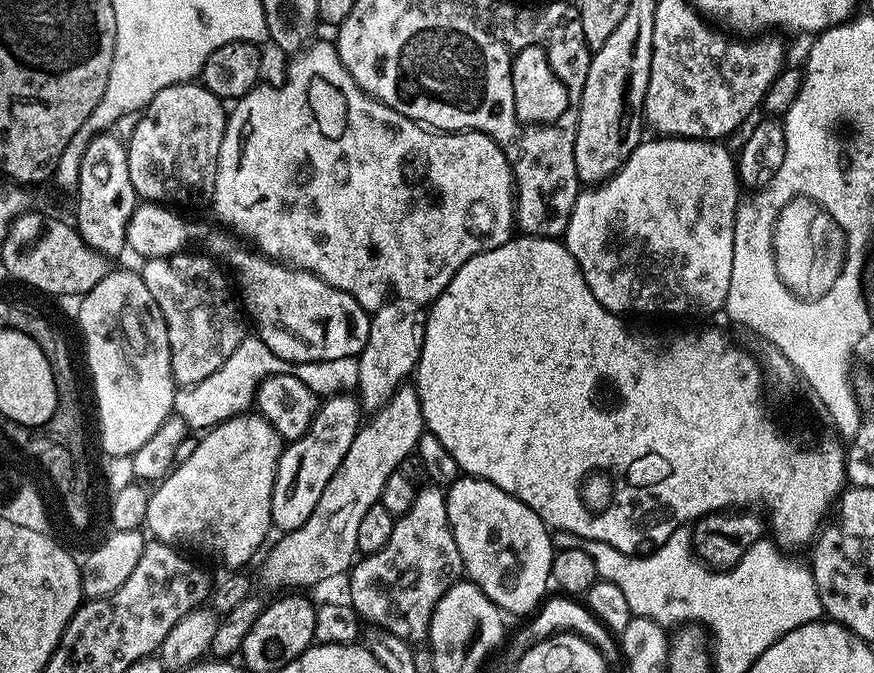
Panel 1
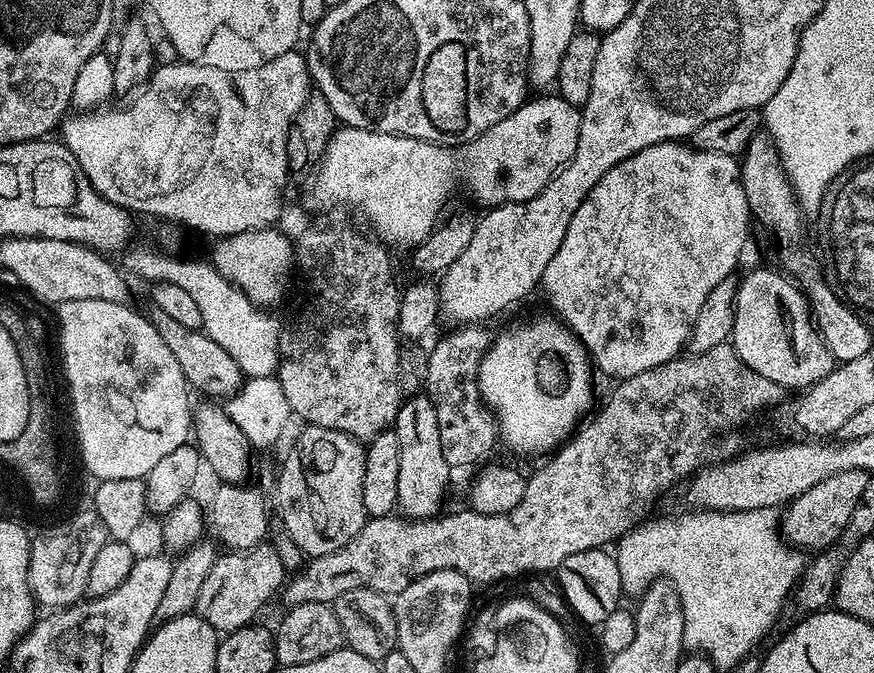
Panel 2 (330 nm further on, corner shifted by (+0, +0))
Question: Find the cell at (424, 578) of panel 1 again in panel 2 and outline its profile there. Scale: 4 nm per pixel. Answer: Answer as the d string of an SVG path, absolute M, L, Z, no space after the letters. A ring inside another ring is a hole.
M427 394L412 396L401 403L394 431L398 438L398 508L409 520L430 520L441 511L450 469L442 454L438 414Z

